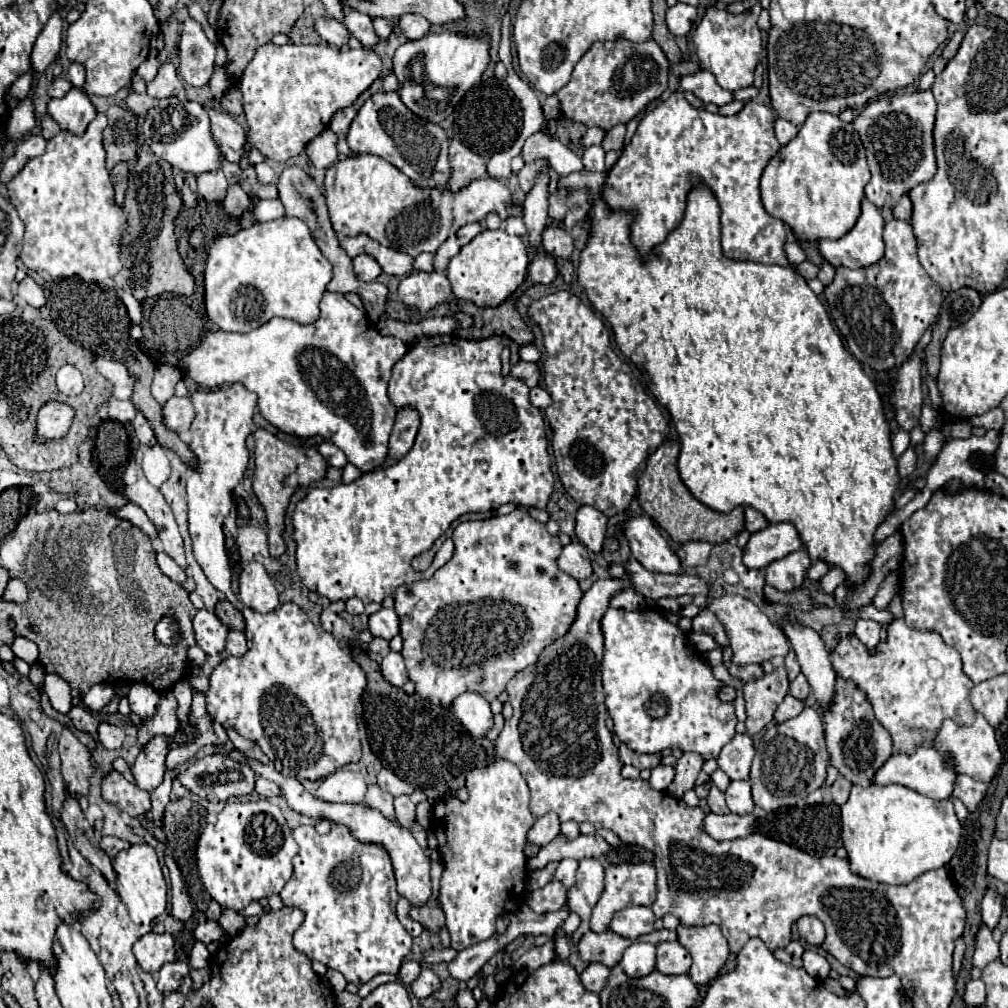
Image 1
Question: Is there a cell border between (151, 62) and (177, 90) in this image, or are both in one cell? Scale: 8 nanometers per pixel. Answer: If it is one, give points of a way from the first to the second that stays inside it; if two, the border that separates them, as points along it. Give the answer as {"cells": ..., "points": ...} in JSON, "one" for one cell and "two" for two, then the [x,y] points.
{"cells":"two","points":[[147,83],[151,83],[155,79],[155,76],[157,76],[158,74],[160,65]]}

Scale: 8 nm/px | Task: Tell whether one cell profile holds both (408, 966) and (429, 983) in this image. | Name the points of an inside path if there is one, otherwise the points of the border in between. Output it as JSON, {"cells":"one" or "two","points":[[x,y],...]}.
{"cells":"two","points":[[408,987],[411,985],[411,982],[413,982],[413,980],[416,980],[417,976],[419,976],[419,974],[421,973],[423,964]]}

